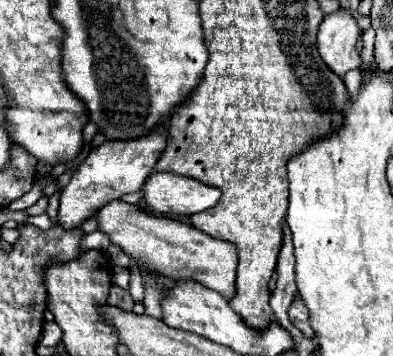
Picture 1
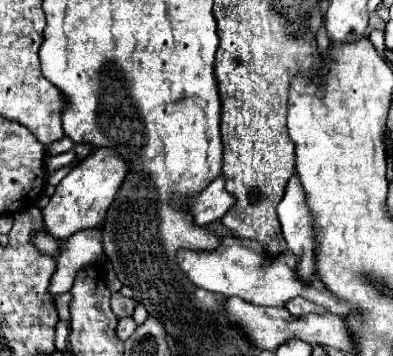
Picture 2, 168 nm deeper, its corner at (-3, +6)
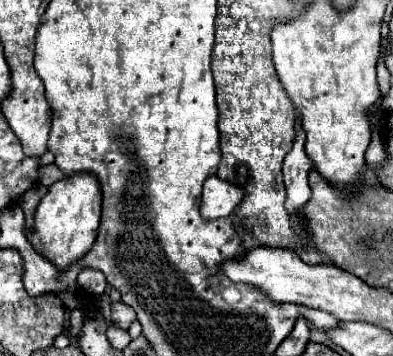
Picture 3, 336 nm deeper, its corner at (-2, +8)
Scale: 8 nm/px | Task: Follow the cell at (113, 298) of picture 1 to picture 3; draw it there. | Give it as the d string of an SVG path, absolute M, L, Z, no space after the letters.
M111 302L111 322L117 328L129 328L135 320L135 310L123 302Z

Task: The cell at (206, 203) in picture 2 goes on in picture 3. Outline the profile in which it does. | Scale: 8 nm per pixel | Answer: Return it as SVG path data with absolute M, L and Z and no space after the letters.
M209 176L203 184L201 216L205 220L229 216L233 208L241 202L241 198L243 198L243 190L239 186L219 180L217 176Z

